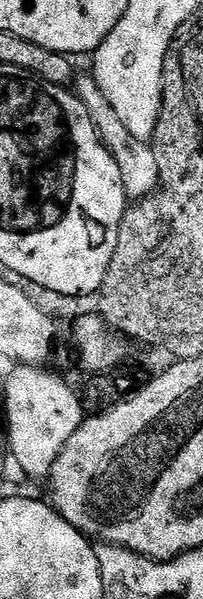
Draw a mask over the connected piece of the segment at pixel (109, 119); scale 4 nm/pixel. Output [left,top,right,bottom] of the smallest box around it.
[74,75,160,202]

